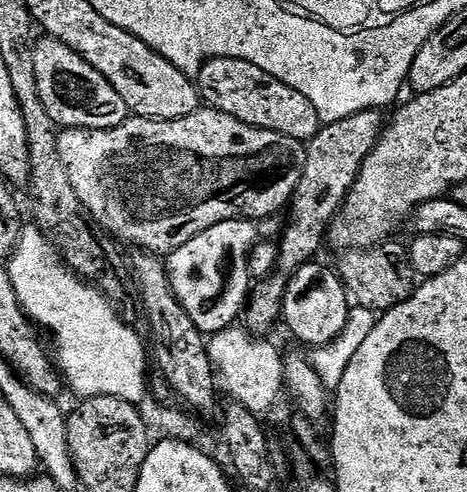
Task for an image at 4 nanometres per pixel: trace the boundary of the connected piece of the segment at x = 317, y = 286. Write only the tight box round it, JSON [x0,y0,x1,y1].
[283,262,351,349]

